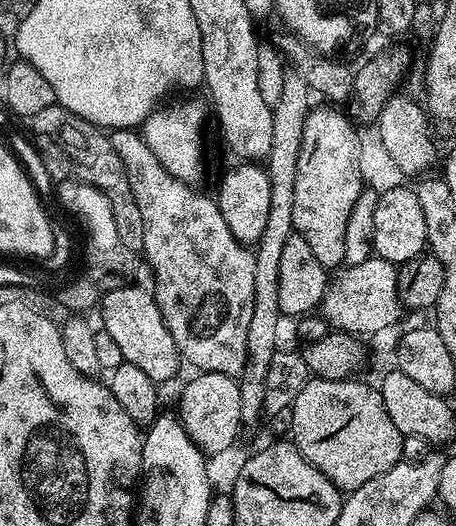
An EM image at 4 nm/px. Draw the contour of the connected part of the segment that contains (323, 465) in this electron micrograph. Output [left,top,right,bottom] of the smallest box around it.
[291,378,403,493]

